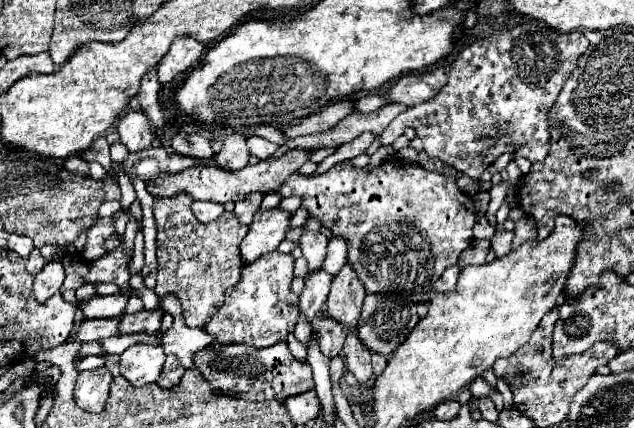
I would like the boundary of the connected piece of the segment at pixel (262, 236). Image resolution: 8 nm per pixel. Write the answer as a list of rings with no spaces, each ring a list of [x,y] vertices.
[[[279,208],[257,210],[249,234],[239,244],[243,264],[251,264],[265,252],[273,252],[289,230],[289,218],[291,216]]]

